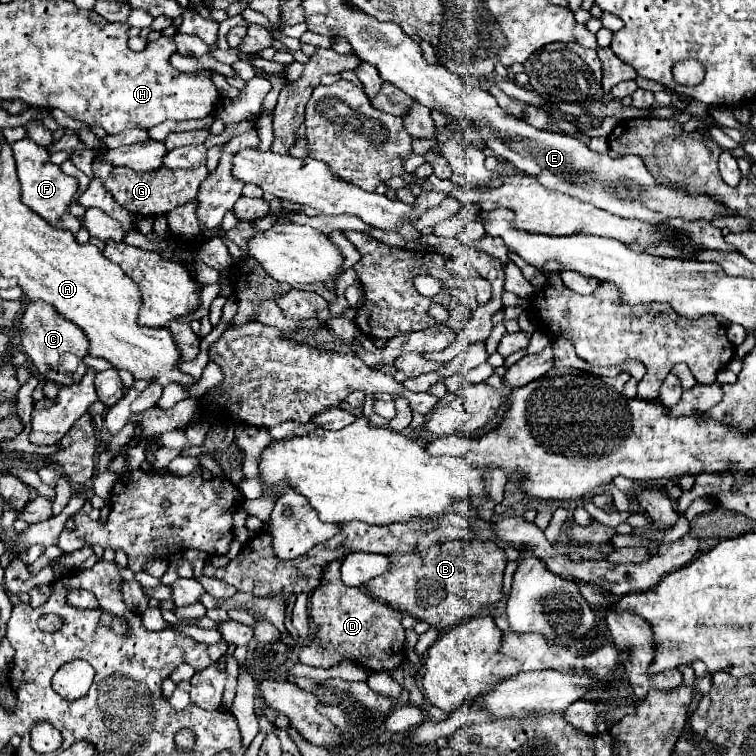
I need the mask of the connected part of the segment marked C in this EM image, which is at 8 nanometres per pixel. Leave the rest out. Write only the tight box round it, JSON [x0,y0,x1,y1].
[17,301,89,385]

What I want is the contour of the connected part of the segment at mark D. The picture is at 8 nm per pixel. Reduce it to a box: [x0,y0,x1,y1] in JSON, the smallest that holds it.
[299,561,405,671]

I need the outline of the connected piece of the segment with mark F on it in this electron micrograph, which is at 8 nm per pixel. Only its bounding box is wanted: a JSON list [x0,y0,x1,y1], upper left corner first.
[11,137,81,233]

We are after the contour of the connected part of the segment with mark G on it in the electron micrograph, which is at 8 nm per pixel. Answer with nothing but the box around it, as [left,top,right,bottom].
[105,167,207,219]

